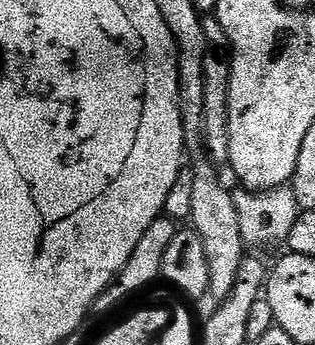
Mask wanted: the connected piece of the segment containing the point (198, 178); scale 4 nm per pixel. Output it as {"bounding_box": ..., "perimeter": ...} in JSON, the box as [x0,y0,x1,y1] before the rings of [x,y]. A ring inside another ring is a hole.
{"bounding_box":[191,161,247,297],"perimeter":[[[209,161],[192,164],[193,184],[191,185],[191,220],[192,230],[197,232],[201,240],[201,248],[207,257],[209,270],[209,291],[224,297],[231,293],[235,277],[239,275],[239,265],[247,257],[247,248],[239,233],[239,213],[235,209],[235,201],[231,191],[221,184],[214,164]]]}

